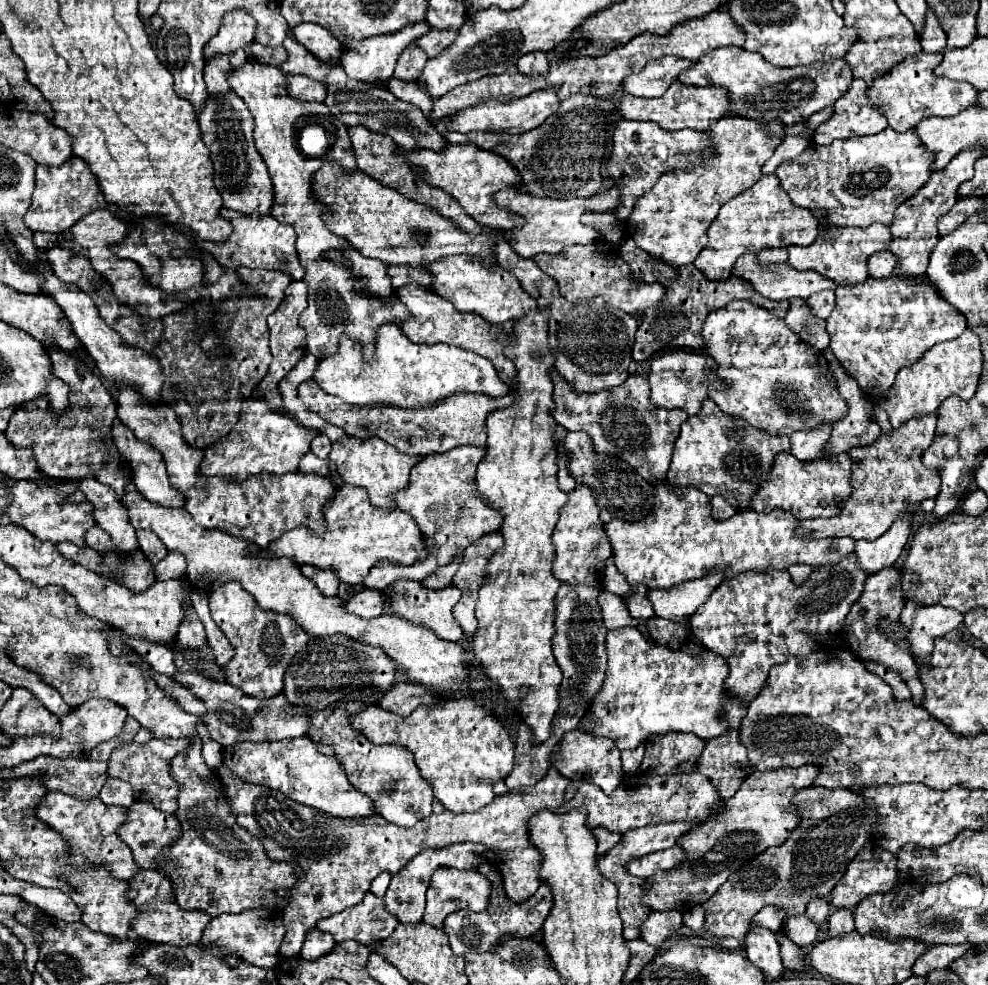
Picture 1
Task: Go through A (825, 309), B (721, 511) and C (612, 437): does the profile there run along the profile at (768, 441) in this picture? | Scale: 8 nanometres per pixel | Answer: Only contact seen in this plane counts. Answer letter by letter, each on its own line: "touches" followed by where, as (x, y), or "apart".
A: apart
B: touches (725, 500)
C: touches (673, 448)

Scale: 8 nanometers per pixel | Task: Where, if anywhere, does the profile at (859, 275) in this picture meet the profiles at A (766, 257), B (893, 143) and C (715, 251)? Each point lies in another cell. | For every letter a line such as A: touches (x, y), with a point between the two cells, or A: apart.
A: touches (787, 254)
B: touches (862, 227)
C: touches (800, 244)

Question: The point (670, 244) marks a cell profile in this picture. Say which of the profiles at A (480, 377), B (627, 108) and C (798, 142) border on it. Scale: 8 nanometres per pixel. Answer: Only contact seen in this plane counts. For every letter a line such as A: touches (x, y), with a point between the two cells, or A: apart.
A: apart
B: touches (718, 120)
C: touches (770, 156)

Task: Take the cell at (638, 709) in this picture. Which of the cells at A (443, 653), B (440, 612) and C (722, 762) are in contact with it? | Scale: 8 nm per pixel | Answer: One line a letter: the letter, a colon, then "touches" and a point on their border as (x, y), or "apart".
A: apart
B: apart
C: touches (722, 734)

